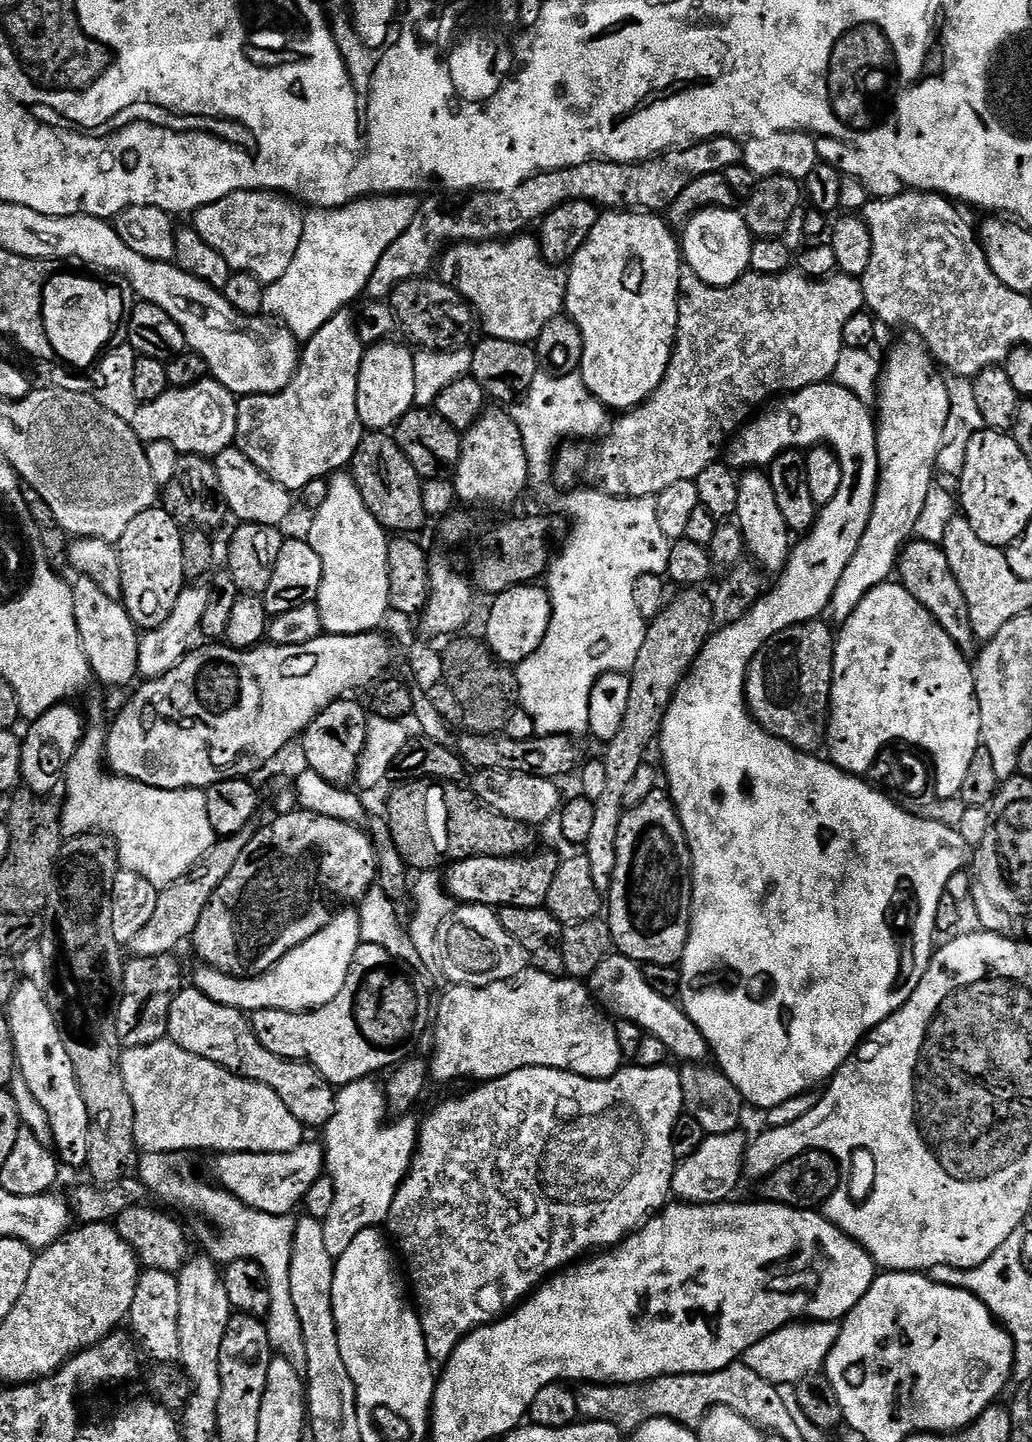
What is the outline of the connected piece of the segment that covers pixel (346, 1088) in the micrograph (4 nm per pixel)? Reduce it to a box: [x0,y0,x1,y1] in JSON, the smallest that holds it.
[322,1079,418,1258]

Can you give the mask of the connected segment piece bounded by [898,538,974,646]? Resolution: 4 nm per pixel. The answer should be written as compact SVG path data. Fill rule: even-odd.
M912 538L900 549L898 583L930 612L938 626L959 646L974 640L972 625L968 622L968 603L958 586L958 578L950 570L943 547L939 543ZM900 572L900 576L899 576Z

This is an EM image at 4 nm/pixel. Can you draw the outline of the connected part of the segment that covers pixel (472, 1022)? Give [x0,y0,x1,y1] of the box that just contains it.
[430,970,622,1082]

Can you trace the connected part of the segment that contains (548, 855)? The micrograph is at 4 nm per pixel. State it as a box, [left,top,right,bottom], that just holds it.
[446,852,561,910]

